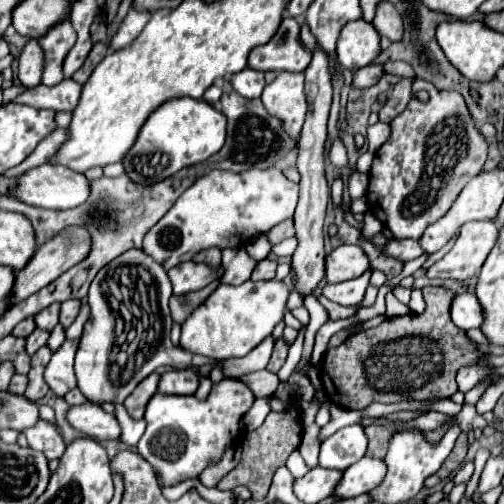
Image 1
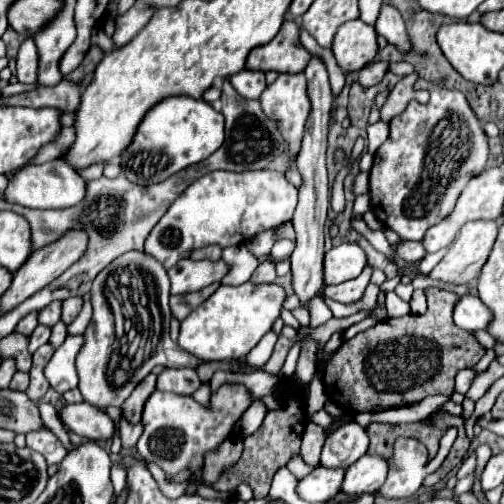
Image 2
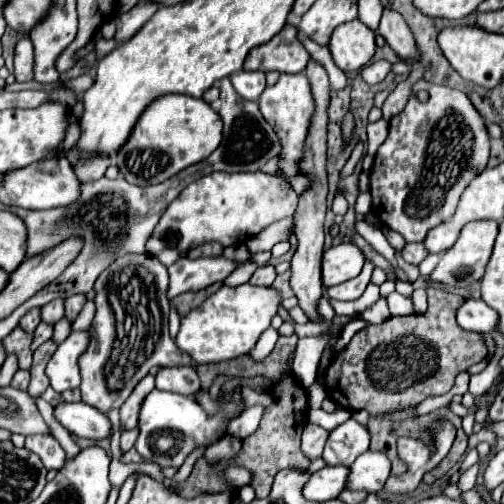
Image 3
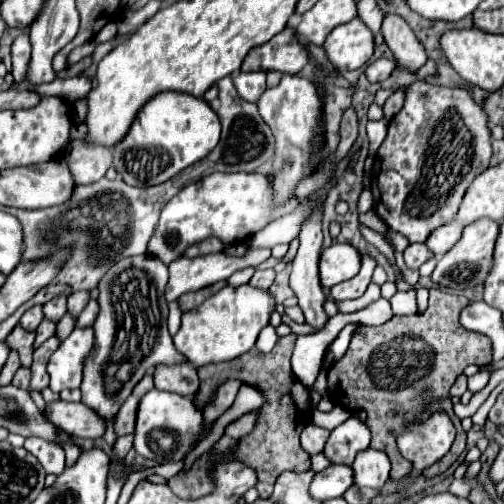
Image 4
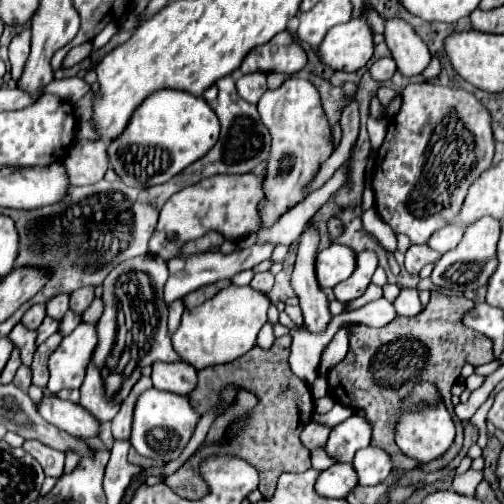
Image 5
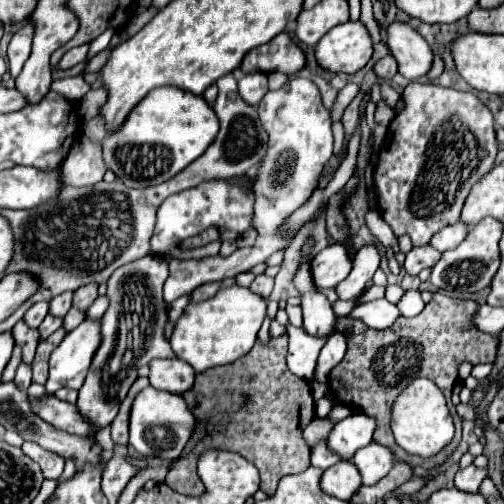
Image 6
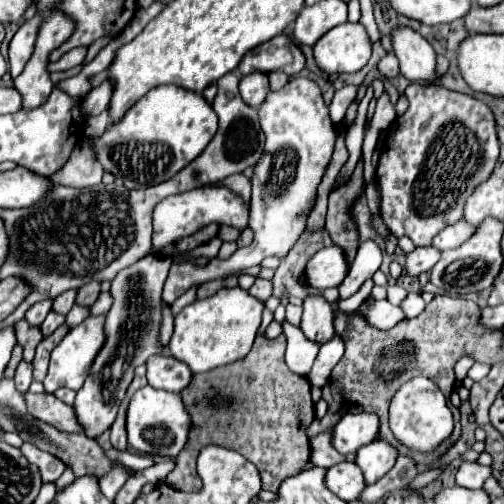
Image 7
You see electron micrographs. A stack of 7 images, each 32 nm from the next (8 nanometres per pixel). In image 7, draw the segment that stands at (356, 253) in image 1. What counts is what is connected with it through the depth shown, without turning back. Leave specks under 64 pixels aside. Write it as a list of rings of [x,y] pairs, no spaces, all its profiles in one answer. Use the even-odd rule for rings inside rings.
[[[338,246],[318,250],[304,266],[304,278],[310,288],[326,290],[338,286],[348,274],[348,264],[344,260],[344,252]]]

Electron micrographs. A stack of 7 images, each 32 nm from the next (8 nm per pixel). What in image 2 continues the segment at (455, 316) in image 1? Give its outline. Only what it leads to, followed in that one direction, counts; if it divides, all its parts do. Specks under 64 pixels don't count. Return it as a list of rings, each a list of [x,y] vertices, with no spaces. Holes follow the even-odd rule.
[[[462,296],[454,308],[454,322],[464,330],[486,330],[492,322],[492,312],[476,296]]]

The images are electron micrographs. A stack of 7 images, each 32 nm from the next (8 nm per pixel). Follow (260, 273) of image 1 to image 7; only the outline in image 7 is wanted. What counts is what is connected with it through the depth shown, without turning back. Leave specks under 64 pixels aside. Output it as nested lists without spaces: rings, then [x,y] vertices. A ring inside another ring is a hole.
[[[256,280],[256,284],[248,290],[248,294],[250,296],[254,296],[254,298],[258,298],[260,302],[266,302],[270,296],[272,296],[272,282],[270,280]]]

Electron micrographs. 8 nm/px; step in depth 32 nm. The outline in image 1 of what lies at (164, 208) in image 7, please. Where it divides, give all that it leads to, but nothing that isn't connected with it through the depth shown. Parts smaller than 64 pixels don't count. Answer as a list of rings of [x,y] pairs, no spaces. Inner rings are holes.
[[[252,168],[248,172],[210,170],[196,180],[152,226],[144,238],[144,252],[170,270],[210,246],[218,246],[222,250],[244,246],[258,234],[264,234],[276,224],[292,218],[296,204],[298,184],[290,182],[276,168]]]

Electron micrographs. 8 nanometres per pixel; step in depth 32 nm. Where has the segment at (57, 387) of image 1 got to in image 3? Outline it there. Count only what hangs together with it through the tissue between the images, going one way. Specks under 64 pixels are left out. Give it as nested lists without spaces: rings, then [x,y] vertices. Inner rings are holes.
[[[72,332],[54,352],[46,366],[46,374],[50,378],[50,386],[56,392],[72,390],[80,386],[80,368],[78,358],[86,352],[90,344],[90,332]]]

